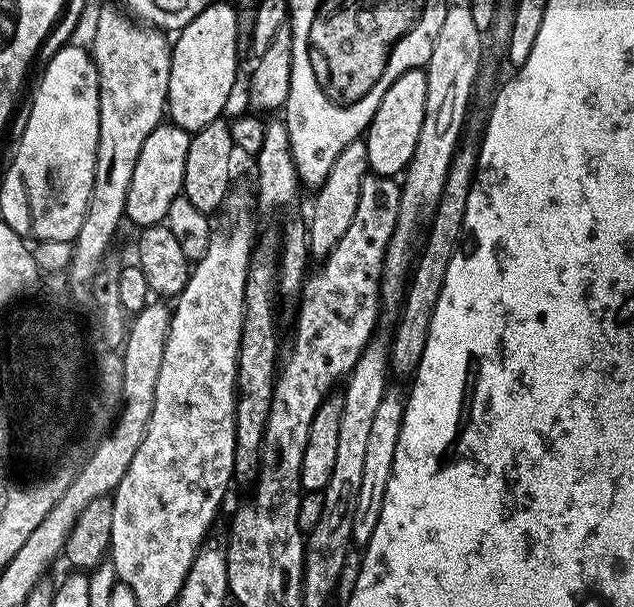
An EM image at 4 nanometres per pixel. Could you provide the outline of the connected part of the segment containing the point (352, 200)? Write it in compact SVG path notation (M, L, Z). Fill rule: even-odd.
M365 140L348 143L344 151L336 155L332 167L328 167L324 183L317 186L315 193L318 194L314 197L314 206L310 209L310 217L308 216L306 238L310 240L311 258L324 259L334 250L336 243L340 243L356 215L356 207L360 207L360 187L369 173L368 147Z

